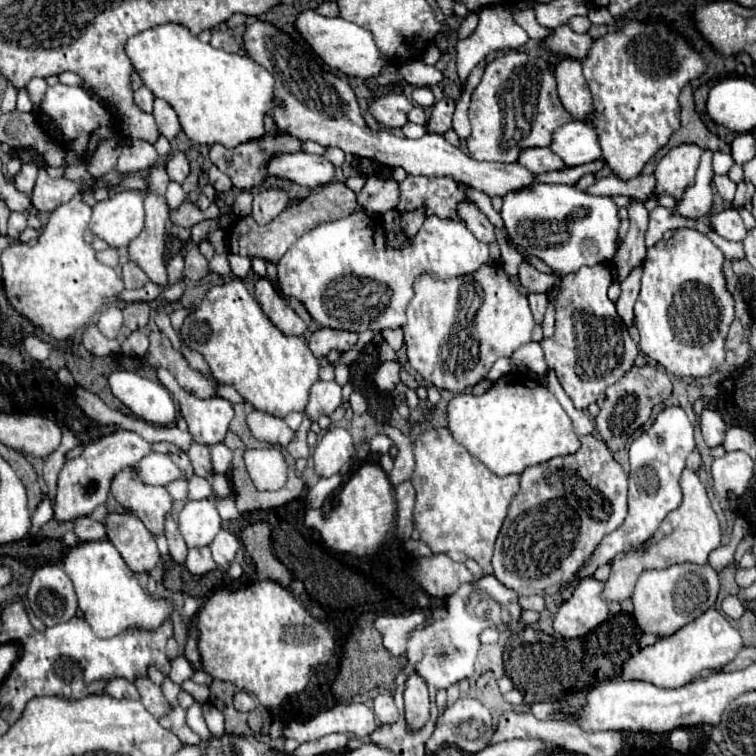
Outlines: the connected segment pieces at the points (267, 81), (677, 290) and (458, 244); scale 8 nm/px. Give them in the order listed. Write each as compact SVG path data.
M178 23L158 25L130 37L126 41L126 55L142 83L154 97L174 107L184 133L200 145L220 143L236 147L262 137L264 115L272 113L272 107L280 103L274 97L274 81L266 69L256 65L248 55L226 53L214 49L210 43L202 43L188 27Z
M694 229L668 231L646 253L642 289L634 307L634 321L640 331L638 347L644 355L664 365L666 371L670 371L676 377L708 377L724 363L724 337L734 319L734 297L726 289L722 263L722 251L706 235Z
M360 205L354 213L318 225L300 237L288 253L278 261L278 281L286 295L298 299L304 309L310 313L318 327L342 329L342 331L384 331L398 329L406 323L406 307L414 293L414 281L420 275L432 275L434 279L452 279L460 275L474 273L480 265L488 261L488 245L478 241L460 221L442 219L438 215L430 215L424 219L420 231L414 237L408 237L406 247L392 249L386 243L386 229L380 217L368 215Z

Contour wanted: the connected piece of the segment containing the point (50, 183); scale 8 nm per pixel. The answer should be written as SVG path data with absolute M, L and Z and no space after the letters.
M42 167L38 171L36 187L34 187L30 199L38 213L52 213L56 207L68 203L72 199L72 195L76 193L76 189L80 189L80 183L68 181L64 177L52 179L52 177L48 177L46 169Z

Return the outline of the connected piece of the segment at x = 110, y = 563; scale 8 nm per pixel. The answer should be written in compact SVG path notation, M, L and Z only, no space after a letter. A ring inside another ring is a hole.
M110 541L78 543L64 555L64 571L74 583L78 605L84 611L84 617L96 637L114 637L128 627L154 631L174 613L176 603L172 599L152 597L146 593L140 587L134 571L128 569L126 561Z

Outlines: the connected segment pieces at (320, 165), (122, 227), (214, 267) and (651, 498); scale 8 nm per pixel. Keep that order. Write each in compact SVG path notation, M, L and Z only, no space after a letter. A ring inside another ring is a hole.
M300 151L300 153L274 157L268 163L268 173L274 177L290 179L304 187L316 189L316 187L328 185L334 179L336 167L326 157Z
M118 191L92 207L88 229L110 247L126 247L144 227L144 195L140 191Z
M222 253L222 255L214 255L214 257L210 259L210 263L208 263L208 269L224 277L224 275L228 275L228 273L230 273L230 265L228 265L226 261L228 261L228 259L226 259L226 255L224 255L224 253Z
M672 405L672 407L666 407L664 411L660 411L656 415L656 421L650 425L650 429L646 429L638 439L632 441L632 445L630 445L628 517L614 533L604 537L604 541L600 543L600 549L596 549L596 553L590 557L588 565L584 565L580 569L580 579L592 577L592 573L600 565L610 563L616 553L628 551L628 549L638 549L644 541L648 541L648 537L652 537L652 533L658 529L660 521L672 509L676 509L680 505L682 491L680 491L678 479L686 465L686 457L690 451L694 451L694 447L696 447L694 427L692 427L688 415L684 413L684 409L678 405Z

